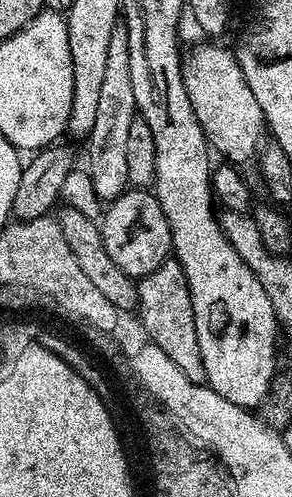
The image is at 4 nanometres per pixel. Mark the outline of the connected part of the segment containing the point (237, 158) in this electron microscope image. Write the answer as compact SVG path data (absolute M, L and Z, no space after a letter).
M197 45L184 56L181 65L181 76L187 89L187 98L191 101L191 109L195 109L195 117L203 129L205 138L212 150L222 155L222 160L233 165L242 165L258 158L262 150L261 138L266 138L267 128L263 109L259 109L259 101L255 101L255 93L251 93L251 85L243 77L243 69L239 65L236 54L225 47L207 47L208 45Z

